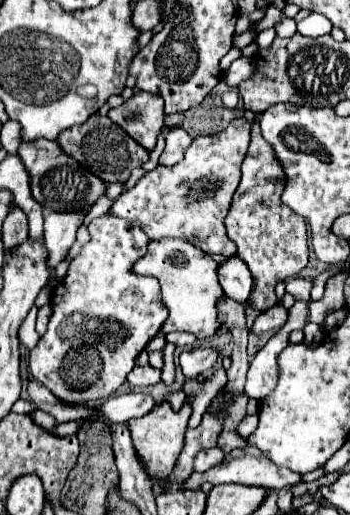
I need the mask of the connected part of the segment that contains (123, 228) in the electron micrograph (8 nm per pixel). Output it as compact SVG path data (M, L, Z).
M107 212L89 222L89 234L91 242L85 244L81 254L71 260L67 276L61 280L61 284L55 286L51 294L53 314L49 318L47 332L29 352L31 376L49 388L59 400L71 404L103 400L115 392L133 370L135 358L153 340L169 316L169 310L161 300L157 278L139 276L133 272L133 264L147 252L149 238L145 232L139 230L133 222L115 218Z

